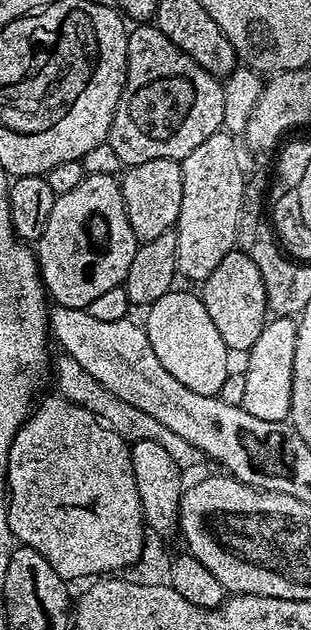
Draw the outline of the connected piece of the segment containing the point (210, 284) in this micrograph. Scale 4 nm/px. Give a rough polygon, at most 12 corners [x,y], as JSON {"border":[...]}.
{"border":[[248,251],[200,281],[219,338],[248,350],[267,323],[265,283]]}

